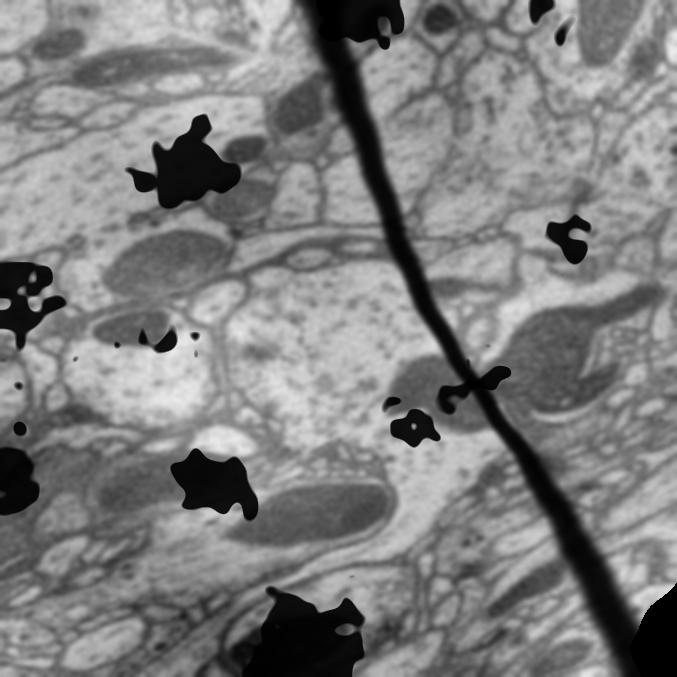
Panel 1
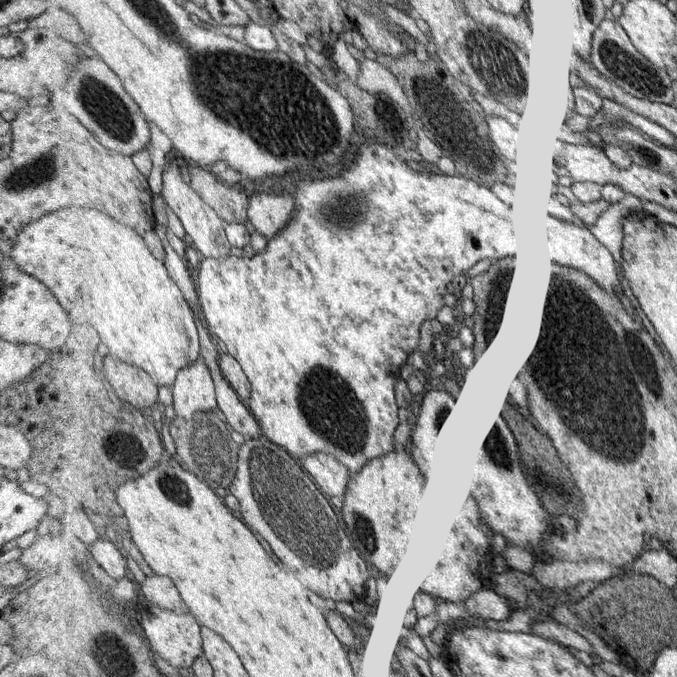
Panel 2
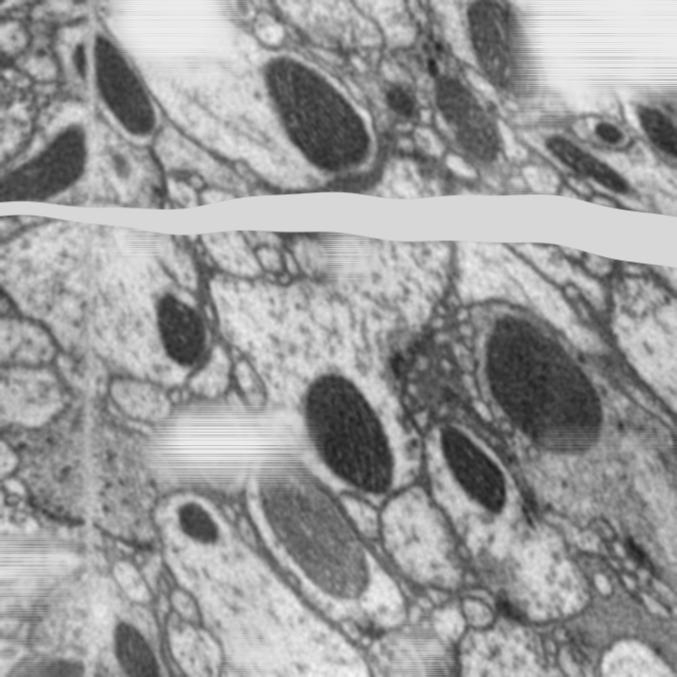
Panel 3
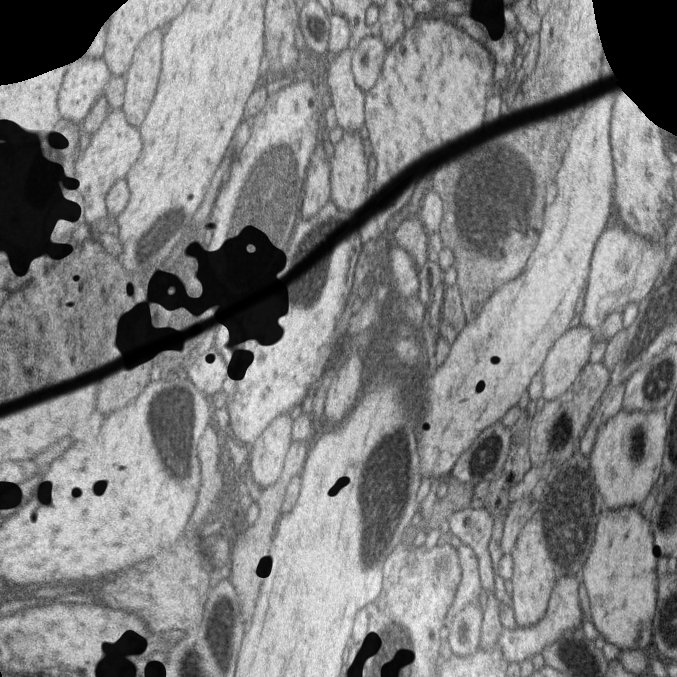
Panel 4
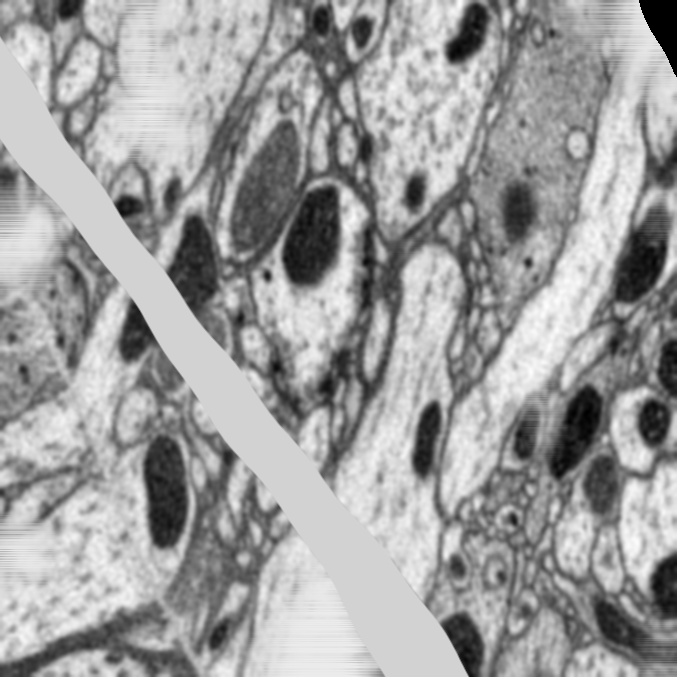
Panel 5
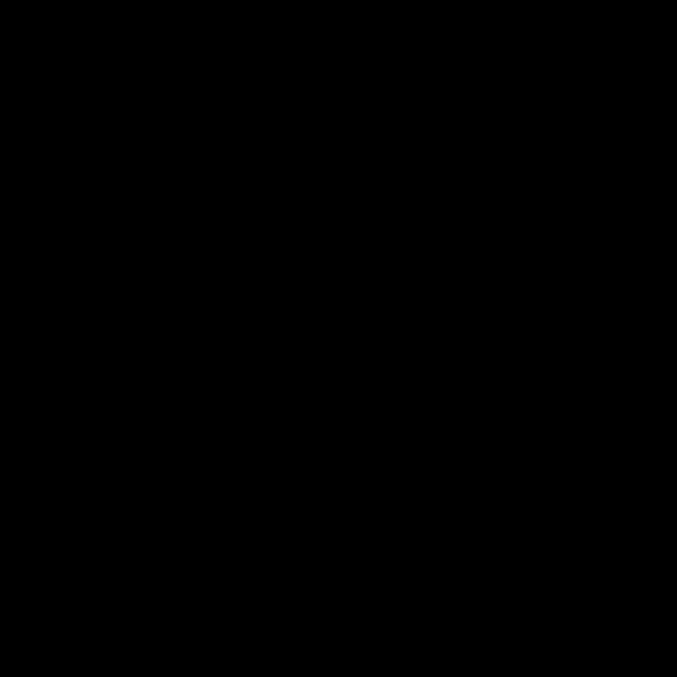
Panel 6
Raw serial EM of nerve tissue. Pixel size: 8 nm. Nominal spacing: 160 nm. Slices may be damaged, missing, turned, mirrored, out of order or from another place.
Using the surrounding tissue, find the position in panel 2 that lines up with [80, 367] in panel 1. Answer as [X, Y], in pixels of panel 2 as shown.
[446, 587]

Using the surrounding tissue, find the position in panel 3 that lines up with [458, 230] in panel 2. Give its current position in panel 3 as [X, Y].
[462, 263]

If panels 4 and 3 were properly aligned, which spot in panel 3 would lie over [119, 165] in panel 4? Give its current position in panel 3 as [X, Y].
[197, 626]

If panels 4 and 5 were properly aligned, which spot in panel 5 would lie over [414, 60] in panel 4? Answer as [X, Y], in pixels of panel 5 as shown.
[413, 25]

